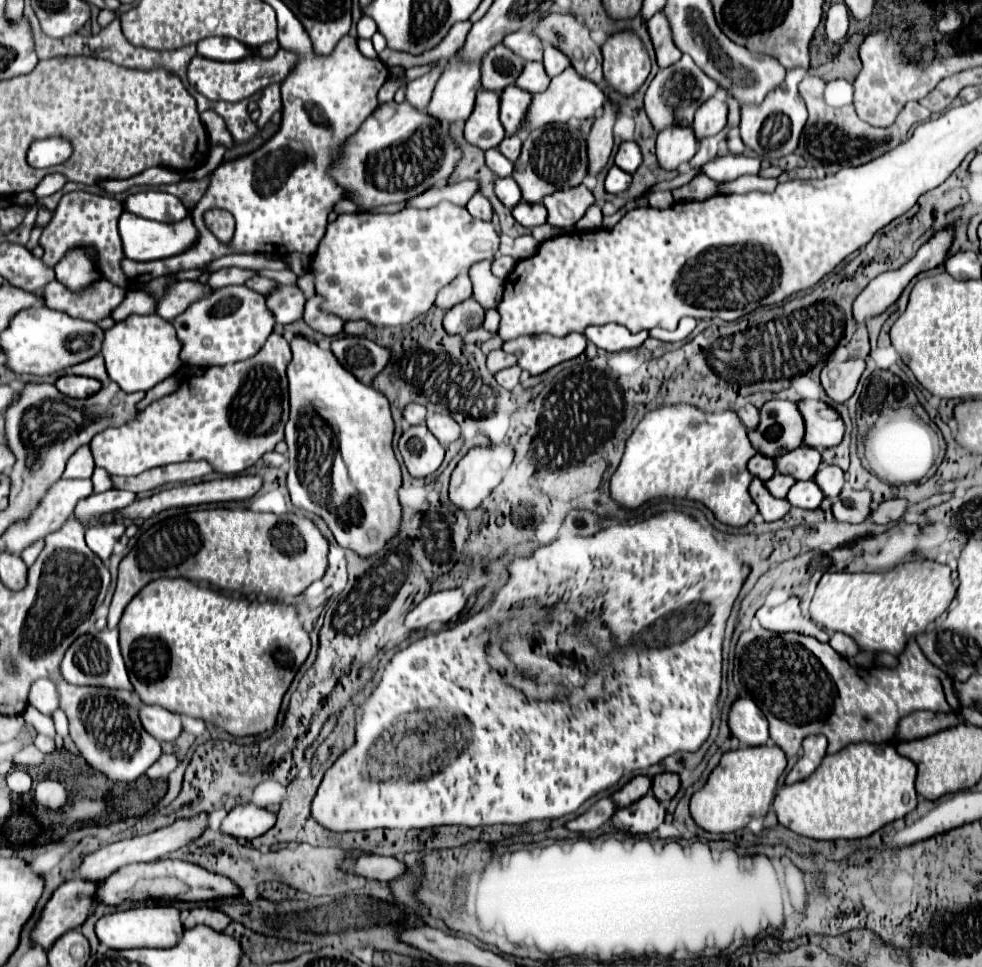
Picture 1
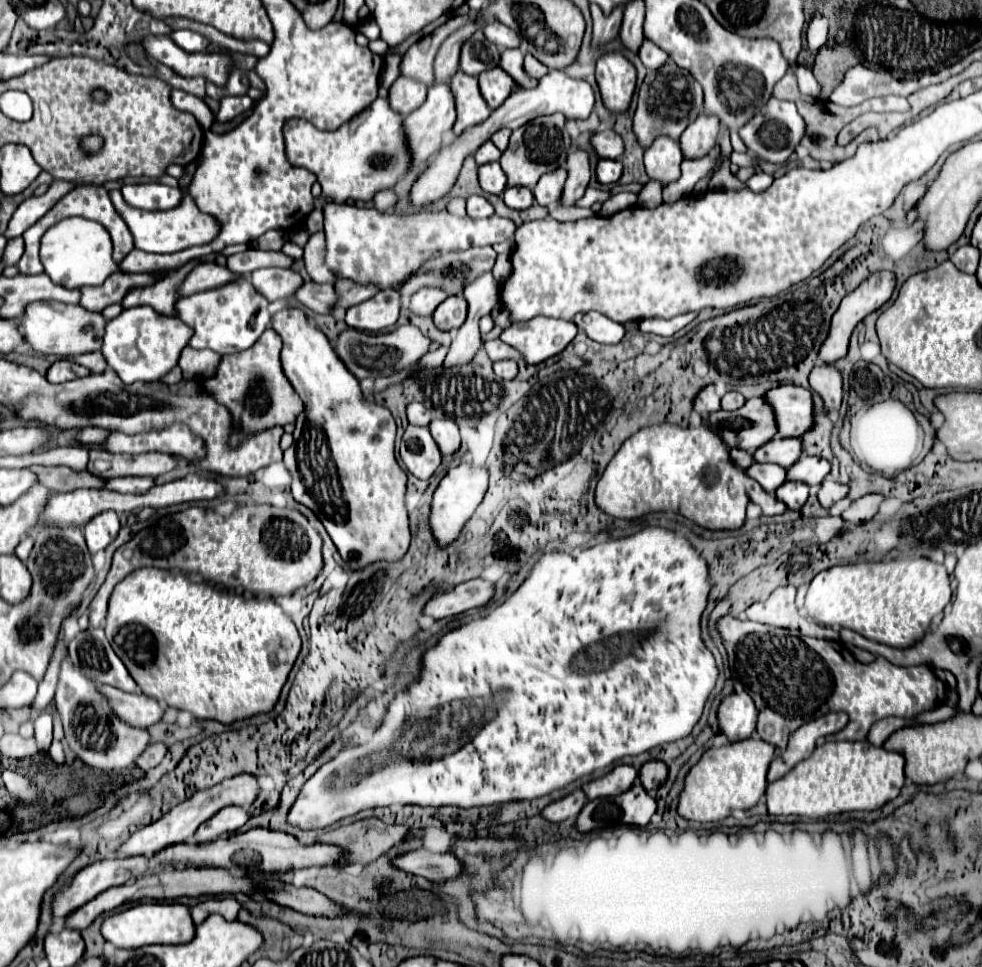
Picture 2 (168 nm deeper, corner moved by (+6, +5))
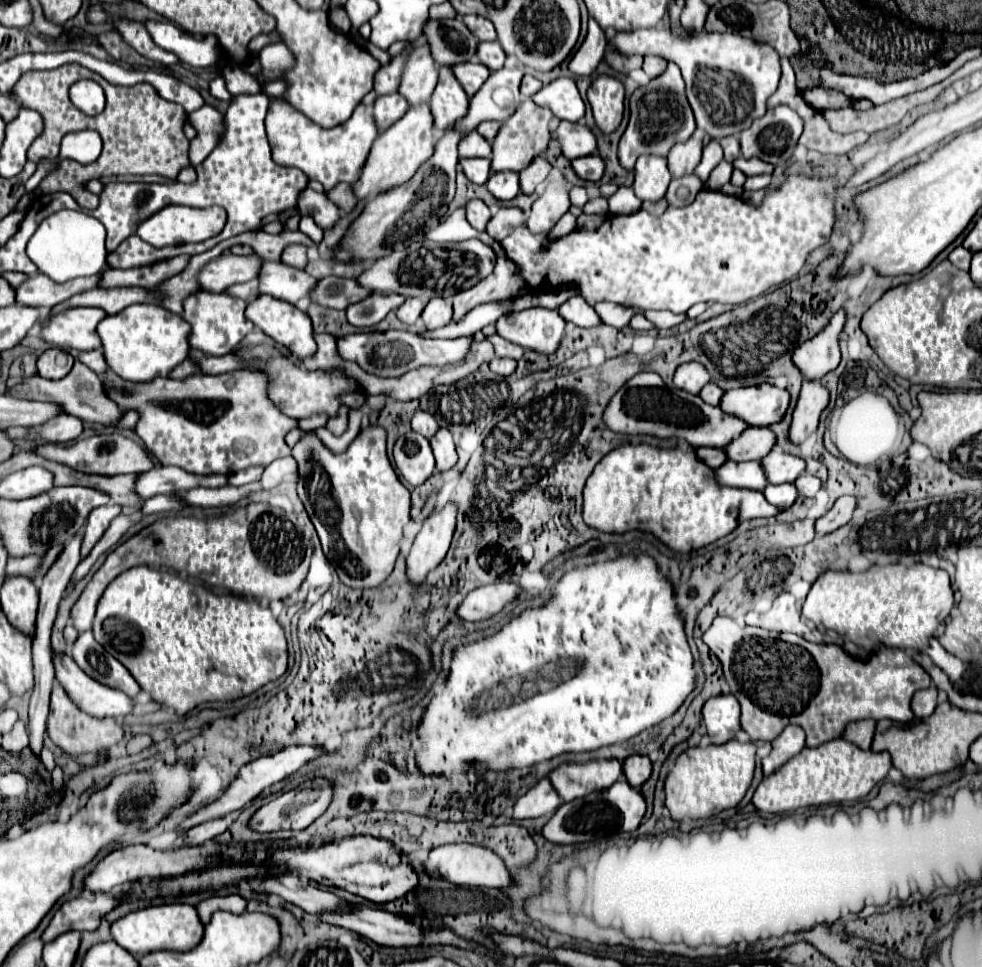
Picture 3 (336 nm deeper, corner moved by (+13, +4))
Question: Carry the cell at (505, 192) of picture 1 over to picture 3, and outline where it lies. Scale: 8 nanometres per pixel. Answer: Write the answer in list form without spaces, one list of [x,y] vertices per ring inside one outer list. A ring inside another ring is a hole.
[[[460,158],[460,166],[466,178],[474,184],[486,184],[486,178],[490,178],[490,160],[488,158]]]

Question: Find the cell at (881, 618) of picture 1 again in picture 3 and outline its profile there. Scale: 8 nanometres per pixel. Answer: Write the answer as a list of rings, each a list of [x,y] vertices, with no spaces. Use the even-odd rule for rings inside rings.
[[[888,564],[872,566],[866,572],[824,572],[814,582],[802,614],[816,626],[836,630],[866,652],[878,644],[922,652],[952,608],[954,592],[946,570],[926,564]]]

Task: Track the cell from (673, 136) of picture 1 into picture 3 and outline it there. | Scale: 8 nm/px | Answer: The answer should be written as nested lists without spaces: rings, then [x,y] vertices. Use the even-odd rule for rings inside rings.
[[[640,156],[634,168],[634,194],[644,202],[658,202],[660,198],[664,198],[666,188],[672,180],[670,170],[668,170],[668,162],[666,158],[660,156]]]

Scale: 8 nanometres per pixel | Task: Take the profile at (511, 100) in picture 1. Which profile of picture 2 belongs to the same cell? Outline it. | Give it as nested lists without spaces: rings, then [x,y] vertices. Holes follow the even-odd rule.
[[[493,69],[485,71],[485,75],[479,75],[481,95],[491,109],[497,109],[513,93],[515,85],[517,83],[509,75],[505,75],[503,69]]]

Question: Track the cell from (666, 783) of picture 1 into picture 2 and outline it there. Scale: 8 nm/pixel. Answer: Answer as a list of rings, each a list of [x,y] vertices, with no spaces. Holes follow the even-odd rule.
[[[649,761],[639,769],[639,779],[641,785],[649,795],[655,795],[657,789],[665,783],[667,779],[667,765],[663,761]]]

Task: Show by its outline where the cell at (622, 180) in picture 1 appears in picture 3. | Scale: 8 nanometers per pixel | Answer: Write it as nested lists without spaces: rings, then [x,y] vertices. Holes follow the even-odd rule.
[[[588,154],[588,156],[582,156],[582,158],[574,158],[570,164],[572,164],[572,170],[580,178],[584,178],[584,180],[596,182],[596,180],[602,178],[604,164],[602,164],[602,158],[598,158],[596,154]]]

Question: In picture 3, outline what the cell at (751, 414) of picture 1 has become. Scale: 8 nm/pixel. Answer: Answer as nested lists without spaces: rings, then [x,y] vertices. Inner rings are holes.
[[[708,382],[708,384],[700,390],[698,396],[700,396],[702,400],[706,400],[706,404],[718,406],[718,402],[720,402],[720,398],[722,398],[722,390],[720,390],[714,382]]]

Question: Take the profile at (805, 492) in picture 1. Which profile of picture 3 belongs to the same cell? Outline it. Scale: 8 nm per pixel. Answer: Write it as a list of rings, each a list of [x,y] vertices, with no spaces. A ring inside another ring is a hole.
[[[768,484],[768,486],[764,488],[764,496],[766,496],[766,500],[768,500],[770,504],[774,504],[778,510],[786,510],[786,508],[790,508],[790,506],[794,504],[798,492],[796,492],[796,488],[794,488],[792,484],[778,484],[778,486]]]

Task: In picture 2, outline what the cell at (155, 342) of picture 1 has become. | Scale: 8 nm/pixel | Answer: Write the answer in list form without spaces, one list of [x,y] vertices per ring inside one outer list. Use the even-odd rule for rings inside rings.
[[[131,307],[119,317],[107,321],[101,353],[123,383],[159,381],[177,365],[179,355],[191,337],[193,329],[189,329],[181,319],[159,315],[151,307]]]

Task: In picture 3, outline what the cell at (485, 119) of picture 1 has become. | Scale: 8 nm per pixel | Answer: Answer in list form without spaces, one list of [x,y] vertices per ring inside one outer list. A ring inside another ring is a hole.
[[[438,66],[438,84],[434,88],[430,110],[434,116],[434,130],[450,130],[456,120],[466,114],[468,96],[448,66]]]

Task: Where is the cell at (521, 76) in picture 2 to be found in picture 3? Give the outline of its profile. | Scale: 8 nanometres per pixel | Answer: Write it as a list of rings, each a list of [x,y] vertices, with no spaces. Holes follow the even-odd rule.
[[[480,42],[478,48],[476,48],[476,52],[478,52],[480,62],[486,68],[500,70],[504,66],[504,58],[506,56],[504,56],[504,50],[502,50],[502,46],[498,42]]]

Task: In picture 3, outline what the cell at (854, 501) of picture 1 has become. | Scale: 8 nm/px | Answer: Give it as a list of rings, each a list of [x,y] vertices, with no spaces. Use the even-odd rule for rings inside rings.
[[[800,474],[800,476],[794,480],[794,486],[796,486],[796,490],[798,490],[800,496],[810,496],[810,498],[812,498],[812,496],[820,490],[822,482],[820,482],[816,476]]]

